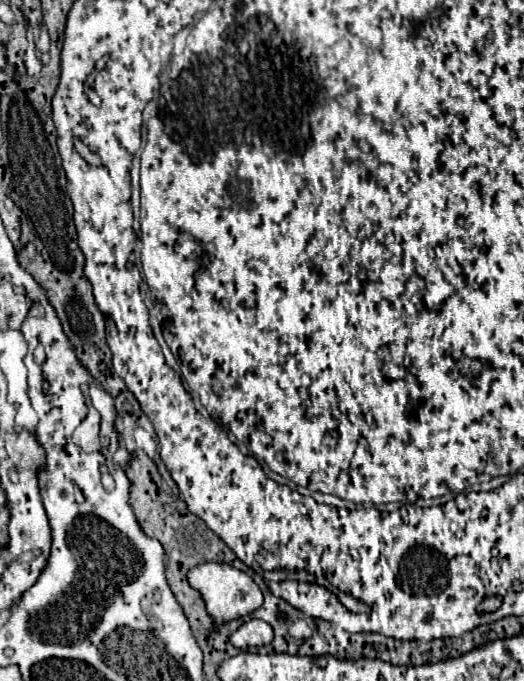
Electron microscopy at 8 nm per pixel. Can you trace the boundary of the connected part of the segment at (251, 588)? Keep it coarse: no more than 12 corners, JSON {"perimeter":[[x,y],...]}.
{"perimeter":[[229,564],[187,574],[216,626],[263,604],[259,586]]}

